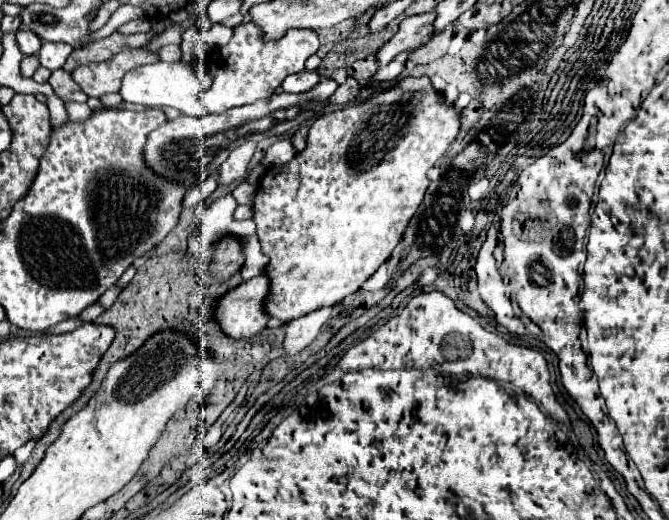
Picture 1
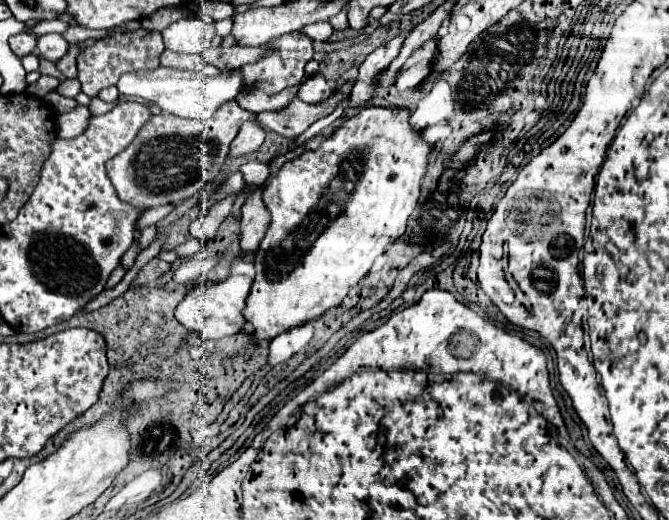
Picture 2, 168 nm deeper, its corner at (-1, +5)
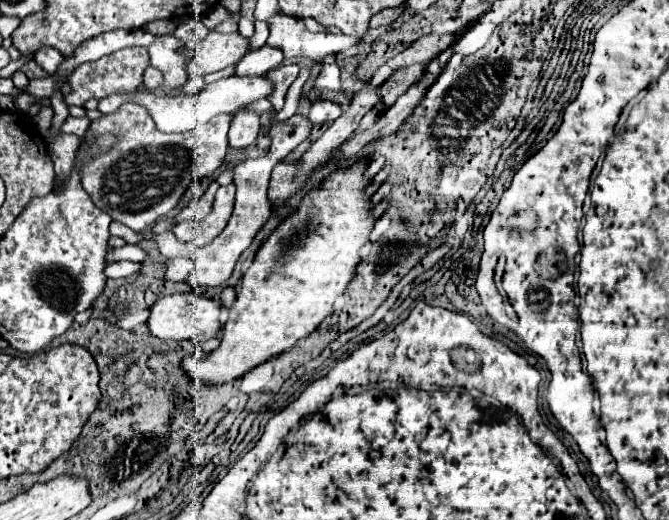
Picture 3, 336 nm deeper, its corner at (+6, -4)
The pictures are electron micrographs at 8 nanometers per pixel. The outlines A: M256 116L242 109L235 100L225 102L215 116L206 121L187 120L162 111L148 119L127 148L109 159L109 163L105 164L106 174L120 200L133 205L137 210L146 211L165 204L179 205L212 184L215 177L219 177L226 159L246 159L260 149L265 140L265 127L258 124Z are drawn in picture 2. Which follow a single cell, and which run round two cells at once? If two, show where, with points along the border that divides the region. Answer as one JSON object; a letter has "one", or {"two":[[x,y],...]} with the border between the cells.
{"A":{"two":[[255,119],[248,119],[240,126],[229,143],[228,157]]}}

